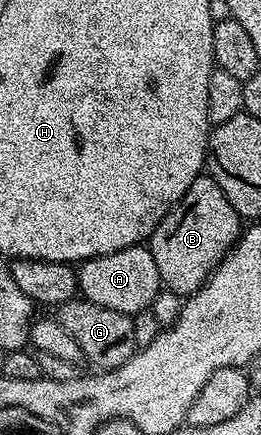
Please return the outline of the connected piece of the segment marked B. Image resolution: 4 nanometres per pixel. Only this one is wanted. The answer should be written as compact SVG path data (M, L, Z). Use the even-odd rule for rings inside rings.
M202 174L187 186L187 194L183 194L181 201L173 207L159 222L152 236L147 241L147 247L151 258L155 258L155 266L159 266L159 278L166 289L170 288L180 298L188 298L201 289L201 285L208 280L209 275L220 266L225 255L237 242L237 237L243 231L243 217L237 213L235 206L227 202L227 194L215 182L213 177Z

